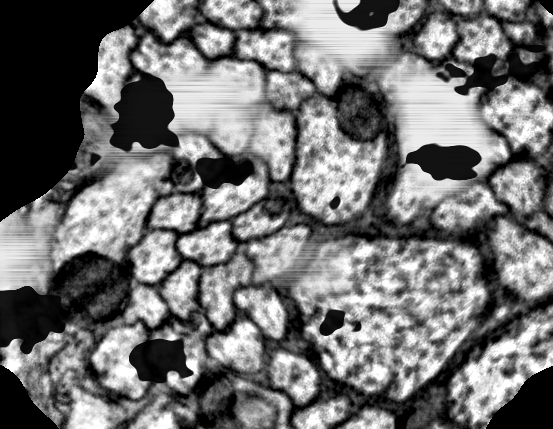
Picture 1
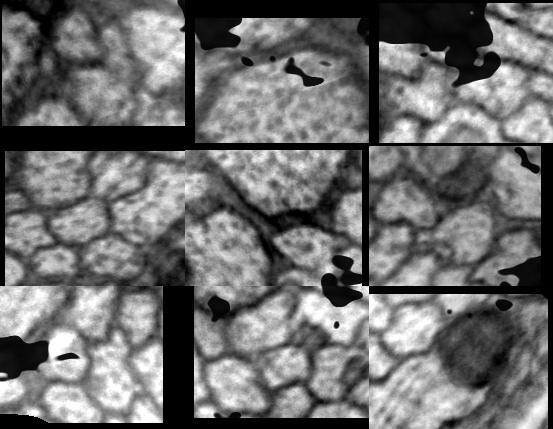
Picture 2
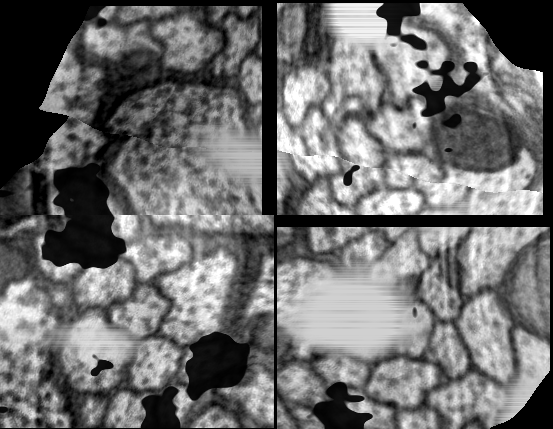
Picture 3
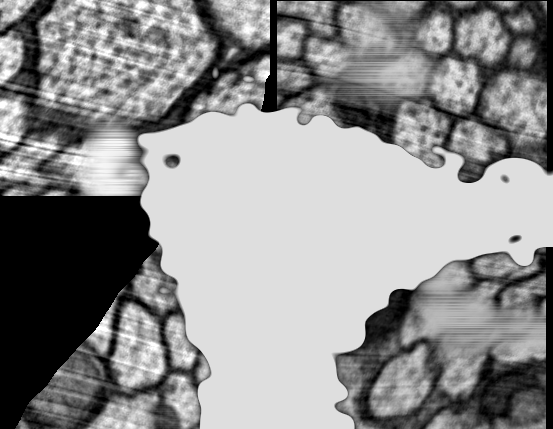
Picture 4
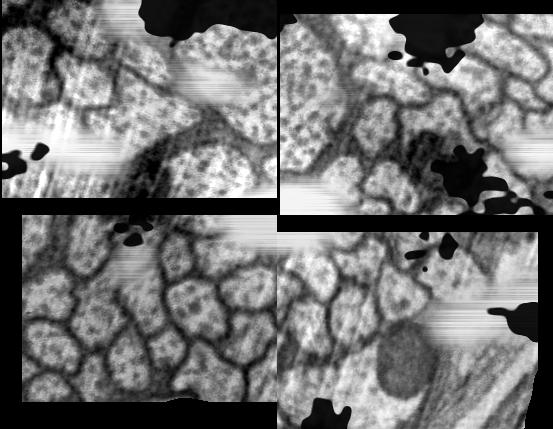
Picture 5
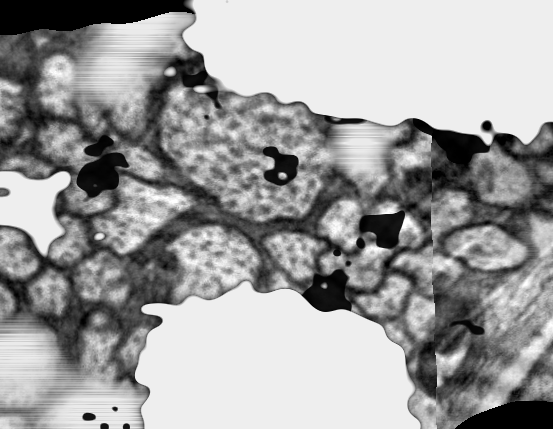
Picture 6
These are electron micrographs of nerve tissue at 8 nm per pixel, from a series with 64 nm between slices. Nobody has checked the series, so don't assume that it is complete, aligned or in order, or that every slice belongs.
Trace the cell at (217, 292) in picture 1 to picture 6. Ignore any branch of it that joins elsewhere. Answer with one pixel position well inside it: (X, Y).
(364, 271)

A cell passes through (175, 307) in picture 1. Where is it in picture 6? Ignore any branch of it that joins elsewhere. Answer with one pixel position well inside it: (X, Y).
(387, 302)

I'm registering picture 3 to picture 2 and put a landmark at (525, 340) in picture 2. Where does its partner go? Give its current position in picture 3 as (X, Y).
(497, 94)

